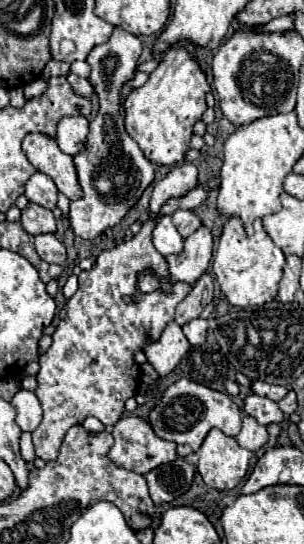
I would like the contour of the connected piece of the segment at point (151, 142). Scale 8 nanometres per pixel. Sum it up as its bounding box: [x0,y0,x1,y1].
[125,46,211,166]

